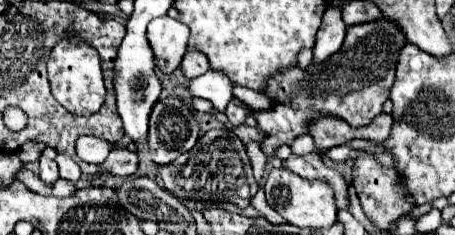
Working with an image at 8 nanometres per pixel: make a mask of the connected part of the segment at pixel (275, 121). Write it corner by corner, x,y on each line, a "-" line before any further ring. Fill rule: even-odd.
387,19
353,25
347,29
343,47
329,59
321,63
311,61
307,69
301,69
299,65
281,69
267,81
265,95
273,101
271,109
253,111
243,101
233,97
225,113
233,127
241,125
249,115
255,117
257,129
265,133
261,149
267,157
275,157
277,147
291,145
295,137
309,133
309,125
325,115
343,119
351,127
365,127
383,111
383,103
389,99
389,89
395,81
397,57
405,43
407,39
399,27

